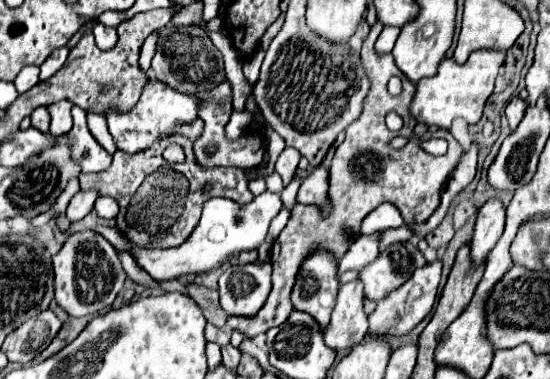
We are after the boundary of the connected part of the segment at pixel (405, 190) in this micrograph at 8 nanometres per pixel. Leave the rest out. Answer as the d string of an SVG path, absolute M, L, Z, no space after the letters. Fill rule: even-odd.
M382 23L370 27L368 37L362 45L362 63L368 71L368 77L372 79L372 91L368 93L368 99L364 103L364 115L352 127L346 131L344 143L336 149L332 165L330 165L330 213L322 213L316 205L296 205L292 209L292 217L276 243L270 251L270 263L272 263L272 291L264 303L264 307L254 317L230 317L226 325L230 329L238 329L246 337L256 337L258 333L266 333L272 327L282 325L288 315L294 311L290 303L290 291L294 287L294 281L298 277L298 271L302 263L318 249L324 249L334 255L336 263L342 259L342 255L348 251L348 247L354 243L356 237L360 237L360 223L362 219L374 211L382 203L392 203L400 209L404 221L408 225L412 223L424 223L434 209L440 205L440 193L442 187L450 175L450 171L456 167L456 161L462 155L460 143L450 135L450 131L436 131L432 137L442 137L448 141L448 153L444 157L428 155L418 147L420 141L410 141L402 149L392 149L390 141L394 137L414 137L414 125L416 119L410 113L410 101L414 97L414 85L406 79L406 75L396 67L392 55L380 55L374 51L374 41L378 39L382 31ZM390 77L402 79L402 93L398 97L388 95L388 81ZM388 111L396 111L404 119L404 127L392 135L392 131L384 123L384 115Z

